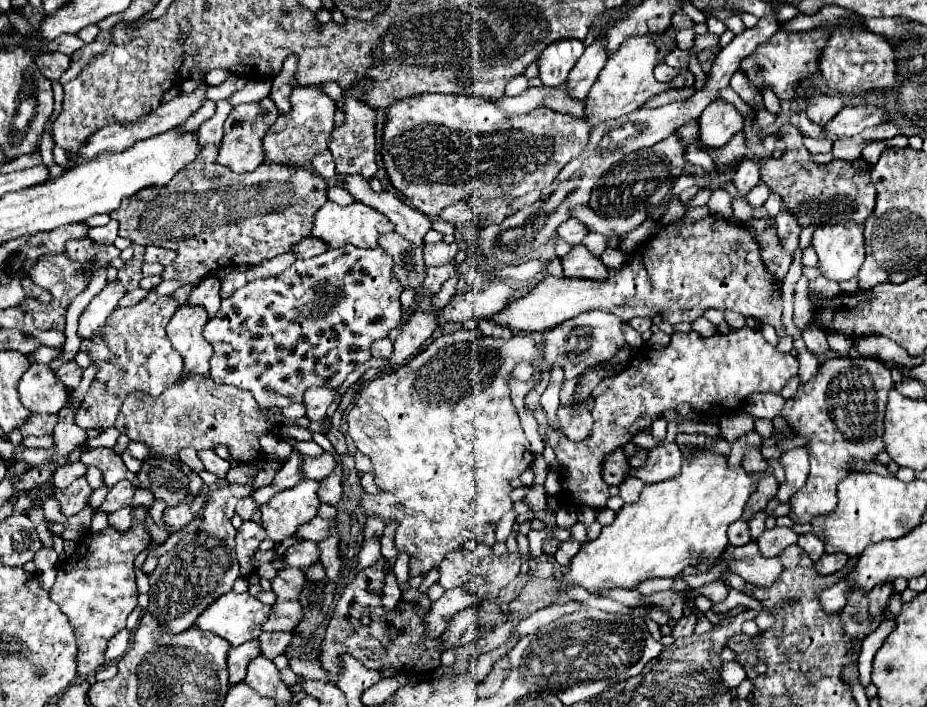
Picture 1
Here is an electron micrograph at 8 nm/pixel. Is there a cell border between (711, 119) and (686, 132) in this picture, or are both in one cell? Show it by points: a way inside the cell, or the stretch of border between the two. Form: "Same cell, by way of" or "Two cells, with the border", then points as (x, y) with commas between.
Two cells, with the border (697, 119), (699, 122), (699, 130)

